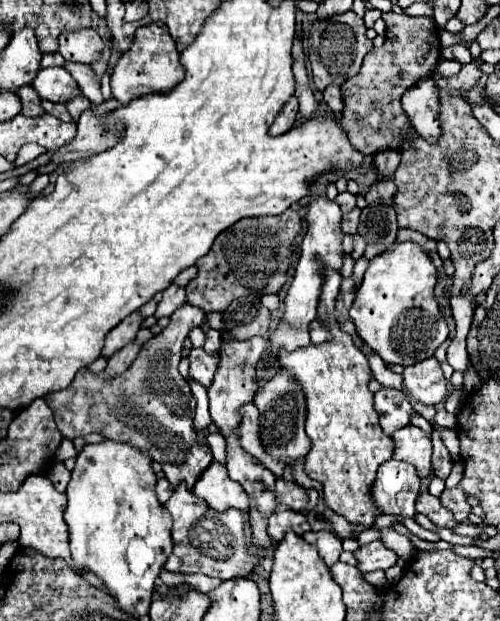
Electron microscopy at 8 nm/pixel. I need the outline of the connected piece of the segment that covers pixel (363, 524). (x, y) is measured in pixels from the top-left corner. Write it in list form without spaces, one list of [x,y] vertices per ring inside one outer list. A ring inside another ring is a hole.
[[[326,270],[318,314],[328,314],[330,320],[322,322],[330,328],[334,340],[324,344],[310,344],[294,352],[280,354],[280,366],[288,370],[302,386],[308,402],[306,434],[312,440],[310,452],[306,456],[306,474],[324,486],[326,506],[344,516],[356,534],[368,530],[376,518],[382,514],[370,496],[370,488],[376,480],[376,470],[382,462],[390,460],[394,454],[392,436],[382,432],[378,422],[378,412],[374,408],[374,394],[368,390],[372,378],[368,358],[354,346],[346,332],[338,330],[334,314],[334,302],[340,292],[342,276],[338,272]]]

